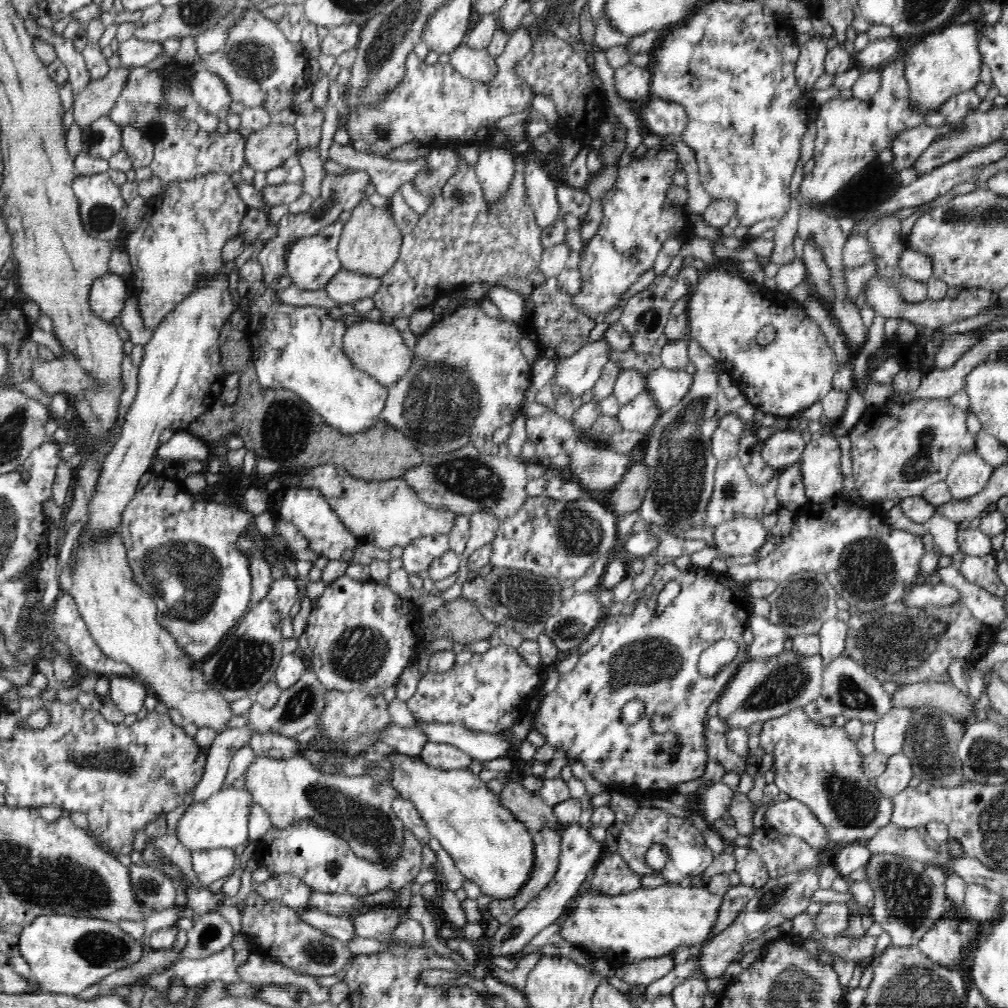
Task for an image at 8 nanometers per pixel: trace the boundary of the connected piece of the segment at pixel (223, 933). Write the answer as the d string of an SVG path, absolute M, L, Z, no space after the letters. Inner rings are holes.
M218 913L200 915L194 927L187 930L187 943L181 950L182 959L202 960L224 950L234 940L232 926Z

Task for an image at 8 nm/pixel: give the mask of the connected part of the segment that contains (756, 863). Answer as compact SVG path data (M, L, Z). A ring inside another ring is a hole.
M740 846L735 848L733 855L736 861L735 871L740 875L742 883L757 891L768 882L769 874L758 852L750 846Z

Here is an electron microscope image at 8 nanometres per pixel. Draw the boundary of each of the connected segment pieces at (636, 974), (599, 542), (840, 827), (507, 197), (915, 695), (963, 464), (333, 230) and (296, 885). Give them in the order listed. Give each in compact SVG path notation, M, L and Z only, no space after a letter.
M674 953L665 954L658 958L647 958L634 964L615 967L615 976L630 984L652 984L666 976L676 964Z
M546 494L528 497L524 506L510 518L499 521L488 566L527 570L544 577L556 577L562 583L575 581L608 550L618 548L616 523L619 519L609 507L593 498L554 500Z
M803 708L765 720L757 735L760 748L772 754L774 784L789 798L805 804L824 825L833 844L867 842L877 830L891 824L892 797L880 797L875 781L863 768L863 756L842 727L823 726L808 717Z
M462 161L459 170L432 199L424 214L421 225L415 227L410 235L402 240L400 254L394 266L381 277L380 288L371 296L376 310L382 314L382 323L392 324L396 318L406 318L415 310L430 308L438 298L451 295L454 291L476 282L486 282L497 286L498 278L515 276L526 279L530 272L539 270L542 247L542 229L536 225L534 209L531 207L526 189L525 176L515 173L508 190L498 202L485 202L483 190L475 168Z
M934 680L900 684L891 696L892 707L914 709L932 706L960 721L970 715L977 702L970 694L962 694L953 683L936 683Z
M978 451L960 454L952 462L945 483L952 493L953 500L966 500L978 494L985 486L994 467Z
M337 221L320 230L318 234L304 236L286 248L286 258L284 258L286 272L297 287L308 290L323 289L331 281L331 278L342 269L337 255L337 246L342 230L342 222Z
M284 873L271 875L268 880L256 884L252 890L263 900L277 900L296 912L313 908L310 906L312 888L304 884L297 876Z

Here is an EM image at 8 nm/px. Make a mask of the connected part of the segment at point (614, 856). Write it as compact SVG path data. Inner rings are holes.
M613 849L612 853L603 856L594 868L591 887L594 893L605 895L626 894L640 888L643 876L634 873L620 857L620 853Z

